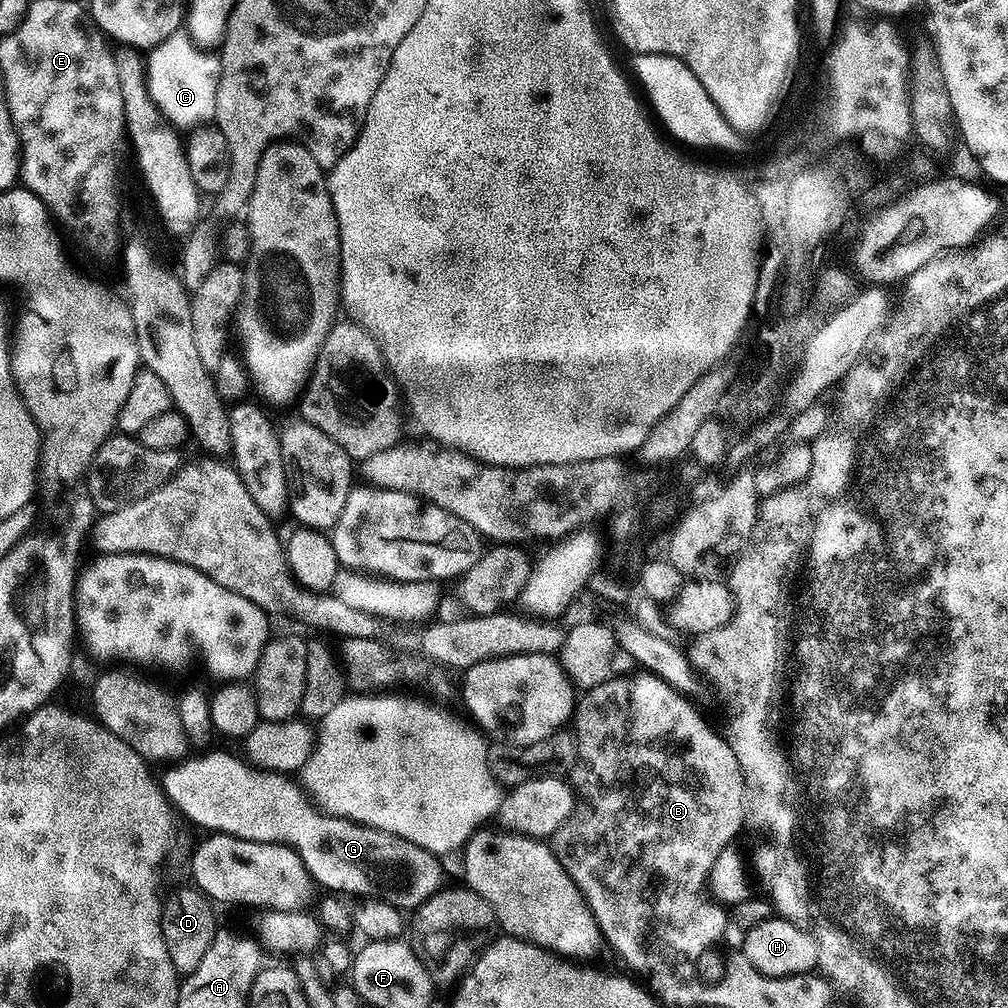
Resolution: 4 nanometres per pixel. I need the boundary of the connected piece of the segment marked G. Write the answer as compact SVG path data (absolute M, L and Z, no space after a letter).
M210 751L165 767L164 780L162 776L168 803L190 823L208 828L204 830L212 834L292 848L302 858L309 877L332 894L371 898L401 910L415 910L445 887L443 863L432 853L389 832L321 812L291 775L254 768L247 759L228 752Z

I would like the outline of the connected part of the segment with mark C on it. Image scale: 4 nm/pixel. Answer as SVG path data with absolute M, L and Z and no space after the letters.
M187 31L170 34L170 38L147 53L146 77L150 98L170 125L180 130L196 130L215 117L220 57L215 51L202 48Z

